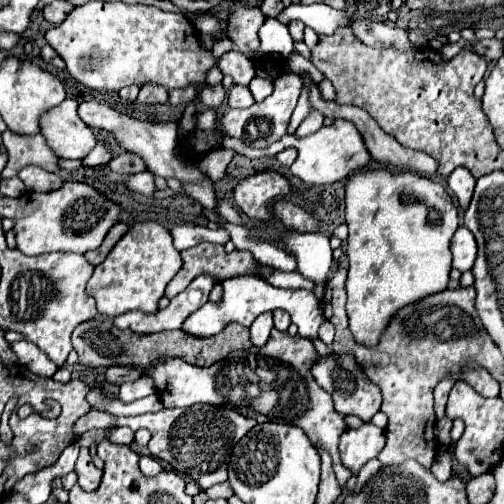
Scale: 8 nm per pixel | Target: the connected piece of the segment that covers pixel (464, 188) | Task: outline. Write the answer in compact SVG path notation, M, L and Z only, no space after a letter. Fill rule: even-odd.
M457 167L449 177L447 177L447 185L449 189L455 193L455 197L459 199L459 205L463 209L467 209L471 195L473 195L473 187L475 187L475 179L469 175L467 169Z

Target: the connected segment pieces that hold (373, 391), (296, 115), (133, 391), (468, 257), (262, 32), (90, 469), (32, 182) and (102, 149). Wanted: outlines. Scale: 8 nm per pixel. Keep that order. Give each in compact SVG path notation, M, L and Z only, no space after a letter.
M331 353L331 355L319 355L311 367L311 375L315 381L333 397L335 411L341 415L357 415L363 421L371 421L371 417L381 407L381 393L379 387L371 381L367 381L367 375L355 361L351 353Z
M301 93L299 97L299 103L291 115L291 121L289 121L289 133L295 133L297 127L301 125L301 121L307 117L307 113L311 111L311 107L307 107L307 93Z
M147 375L139 377L137 381L131 381L131 383L123 383L119 387L119 397L123 403L131 403L135 399L141 399L141 397L147 397L147 395L153 395L155 393L155 387L151 385L151 379Z
M459 227L451 239L451 253L453 253L453 267L459 271L469 271L477 257L475 237L467 227Z
M265 19L263 27L259 29L259 41L261 45L255 55L261 55L261 57L275 55L275 57L287 59L293 51L293 39L289 35L289 29L277 19Z
M81 447L81 451L79 451L79 459L77 459L77 465L75 465L75 471L79 473L79 481L77 481L77 483L79 483L85 491L95 491L95 489L99 487L103 471L97 469L97 467L93 465L89 449Z
M35 165L23 167L17 177L25 183L27 191L47 193L47 191L53 191L53 189L61 189L63 183L65 183L65 179L61 175L53 175L53 173L41 169L41 167L35 167Z
M99 143L99 145L83 159L83 165L85 165L85 167L99 167L99 165L107 165L111 159L113 159L113 155L109 155L107 143Z

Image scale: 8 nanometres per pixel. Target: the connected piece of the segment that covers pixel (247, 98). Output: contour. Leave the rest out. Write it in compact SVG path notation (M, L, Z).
M233 85L229 89L229 95L227 95L227 105L229 107L239 107L239 109L245 109L245 107L251 107L255 103L249 87L243 87L243 85Z

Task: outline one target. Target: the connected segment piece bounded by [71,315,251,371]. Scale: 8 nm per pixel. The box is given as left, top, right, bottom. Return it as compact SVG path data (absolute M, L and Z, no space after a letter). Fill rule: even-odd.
M99 315L97 319L89 319L83 321L75 327L73 333L73 349L79 353L79 363L87 365L87 367L111 367L111 365L131 365L131 367L139 367L143 371L151 369L151 365L167 355L167 357L179 357L191 365L197 367L209 367L215 361L223 359L229 351L235 349L249 349L251 341L249 341L249 329L243 325L227 325L221 333L201 339L201 337L191 337L189 333L183 333L181 329L177 331L159 331L159 333L151 333L151 335L139 335L139 333L127 333L121 331L113 325L113 319L103 319L103 315Z

